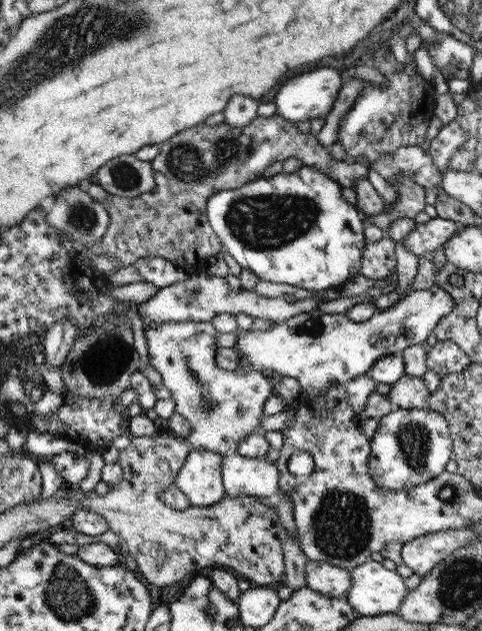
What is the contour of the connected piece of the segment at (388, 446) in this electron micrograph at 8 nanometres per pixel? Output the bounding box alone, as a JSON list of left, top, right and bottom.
[369,407,454,490]

